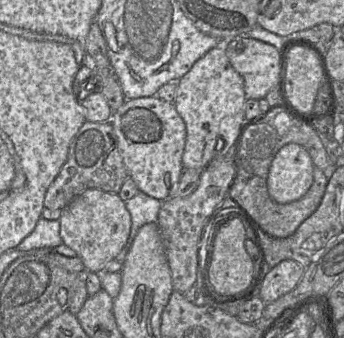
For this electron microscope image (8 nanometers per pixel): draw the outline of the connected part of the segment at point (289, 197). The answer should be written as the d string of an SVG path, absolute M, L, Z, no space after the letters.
M289 143L274 157L267 178L271 198L280 204L301 199L313 184L314 164L301 145Z

